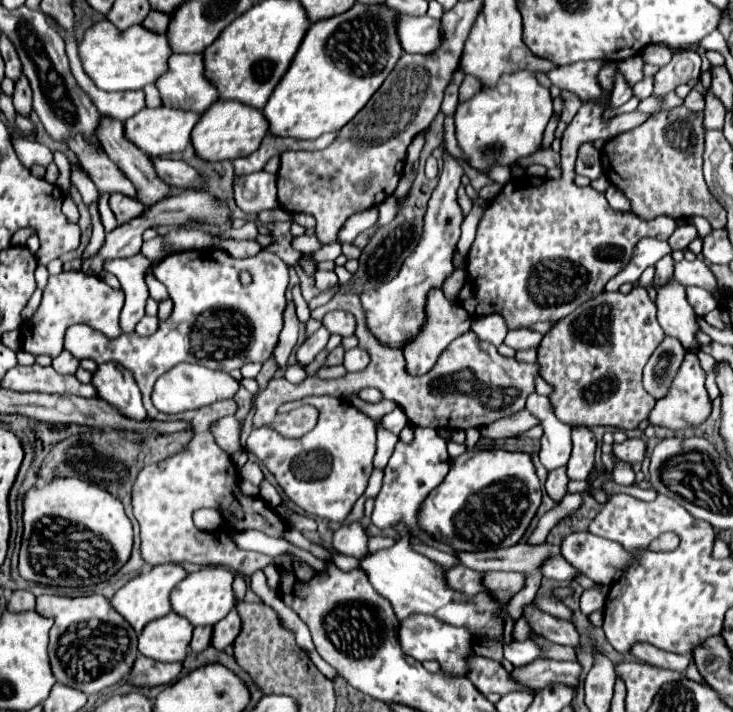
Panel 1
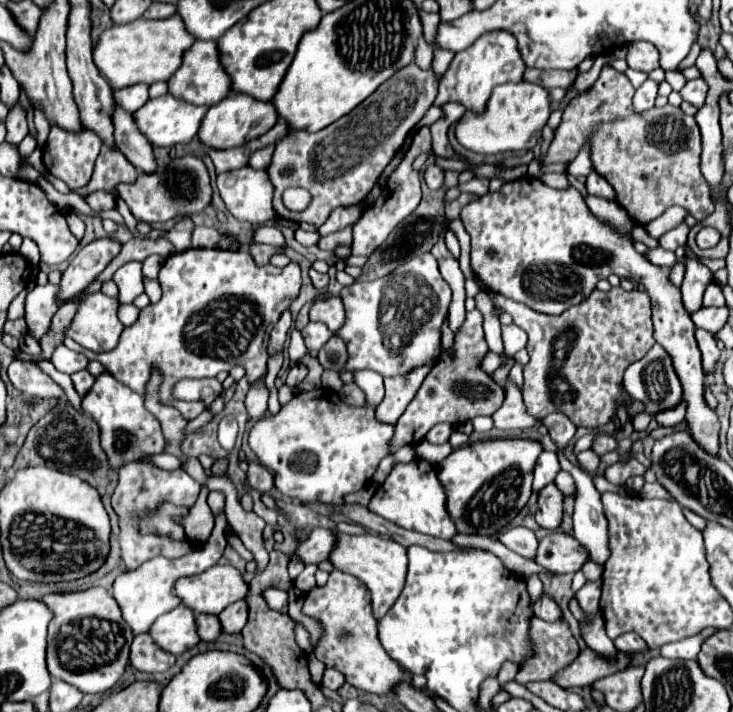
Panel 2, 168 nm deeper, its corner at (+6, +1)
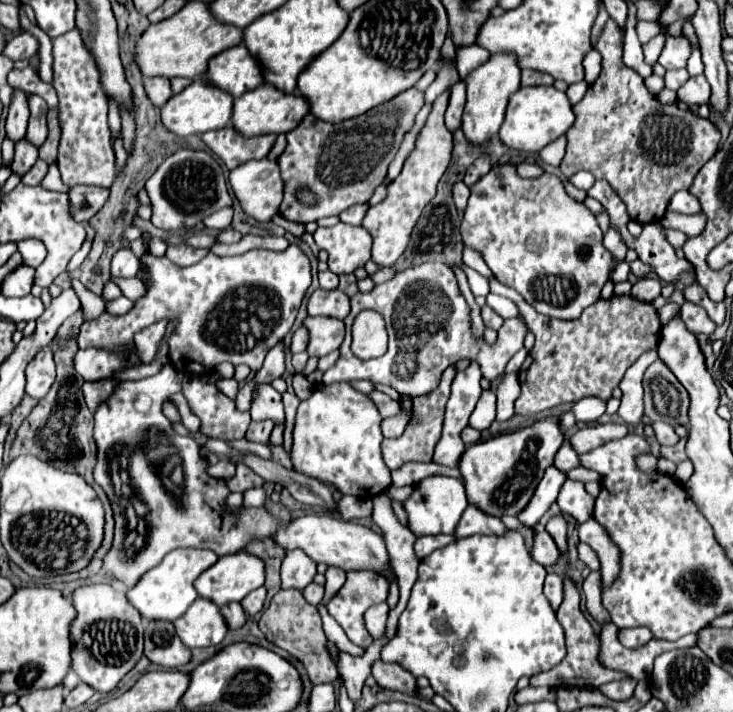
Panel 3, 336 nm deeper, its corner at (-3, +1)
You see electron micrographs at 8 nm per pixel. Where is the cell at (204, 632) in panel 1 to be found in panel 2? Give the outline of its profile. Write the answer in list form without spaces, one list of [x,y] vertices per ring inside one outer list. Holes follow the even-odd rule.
[[[196,615],[196,625],[198,625],[200,641],[216,641],[218,635],[222,633],[216,615]]]

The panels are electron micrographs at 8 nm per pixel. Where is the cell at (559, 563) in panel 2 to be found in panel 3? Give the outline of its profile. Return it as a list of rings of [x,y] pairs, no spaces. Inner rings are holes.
[[[541,531],[541,533],[535,533],[533,537],[533,547],[531,547],[531,559],[537,561],[539,565],[547,567],[547,565],[553,565],[557,559],[559,559],[559,549],[555,545],[555,541],[551,539],[551,535],[547,531]]]

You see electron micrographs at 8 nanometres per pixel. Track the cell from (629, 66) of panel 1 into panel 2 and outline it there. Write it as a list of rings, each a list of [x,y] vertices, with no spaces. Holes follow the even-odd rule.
[[[606,65],[598,81],[576,95],[562,113],[556,137],[548,147],[544,165],[568,165],[586,139],[592,141],[592,165],[616,191],[616,201],[640,225],[660,217],[666,207],[680,205],[704,221],[714,211],[708,183],[700,173],[700,131],[694,117],[668,105],[642,114],[632,111],[635,89],[624,73]],[[634,115],[634,117],[632,117]],[[614,120],[614,123],[613,123]]]

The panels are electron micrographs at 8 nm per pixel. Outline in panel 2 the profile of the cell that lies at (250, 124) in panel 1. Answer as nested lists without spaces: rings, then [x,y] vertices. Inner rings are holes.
[[[232,91],[220,103],[216,103],[208,109],[206,119],[202,119],[202,131],[198,131],[198,139],[202,145],[206,145],[210,149],[240,147],[242,143],[248,143],[250,139],[256,139],[258,135],[264,135],[268,129],[272,129],[276,119],[278,119],[276,109],[270,103],[256,101],[250,95]]]

